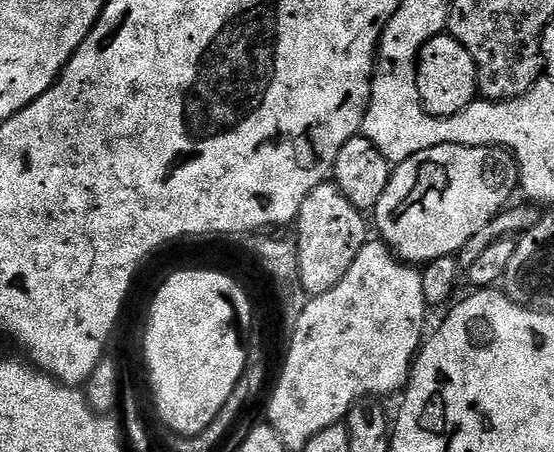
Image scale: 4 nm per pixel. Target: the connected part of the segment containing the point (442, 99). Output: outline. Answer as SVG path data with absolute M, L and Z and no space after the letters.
M449 34L434 36L419 51L419 62L417 65L419 73L417 74L417 86L421 94L423 109L430 116L456 116L459 112L465 112L476 103L479 90L479 75L477 66L461 46Z

